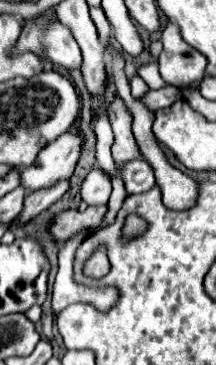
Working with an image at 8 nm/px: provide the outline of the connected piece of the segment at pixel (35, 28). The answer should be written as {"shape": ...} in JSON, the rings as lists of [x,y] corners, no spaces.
{"shape":[[[50,19],[26,21],[16,51],[18,53],[32,51],[68,71],[80,69],[82,65],[82,53],[78,43],[68,31],[68,27],[64,27],[60,21],[50,21]]]}

